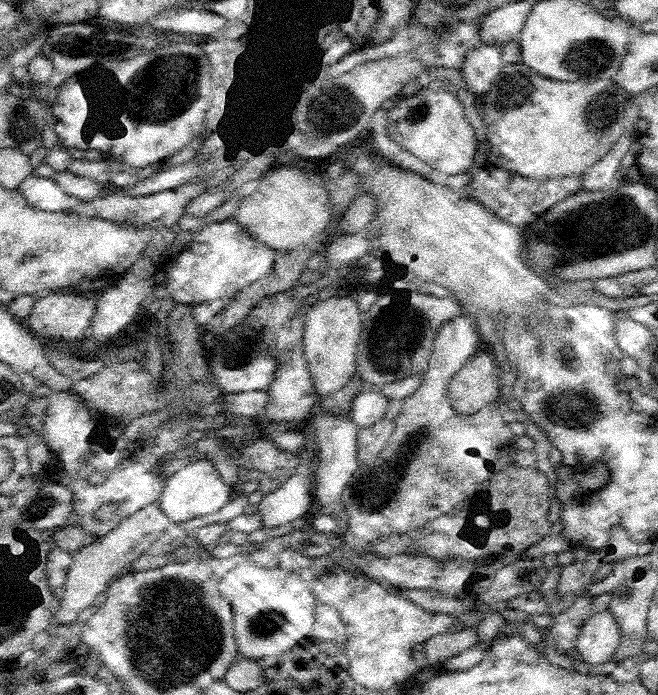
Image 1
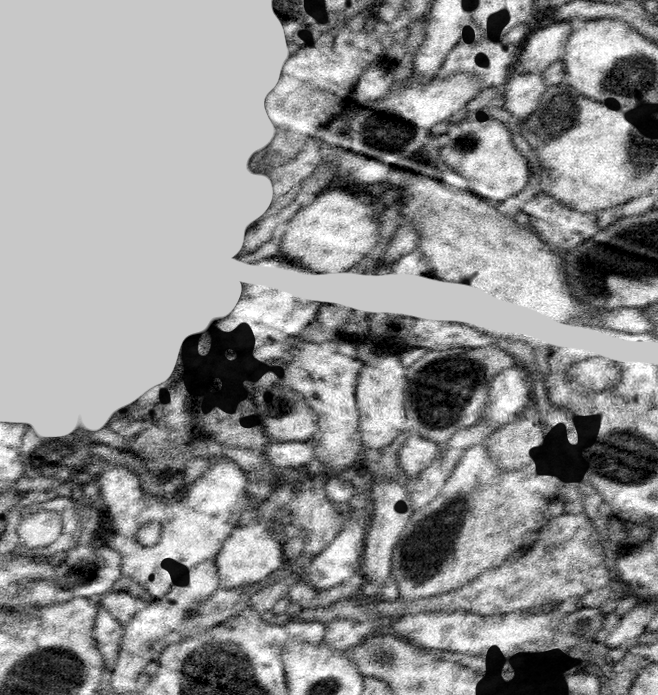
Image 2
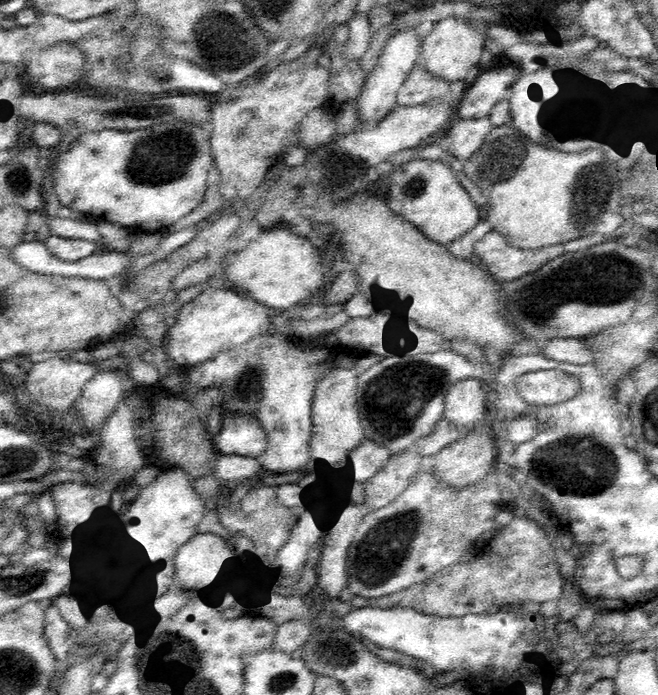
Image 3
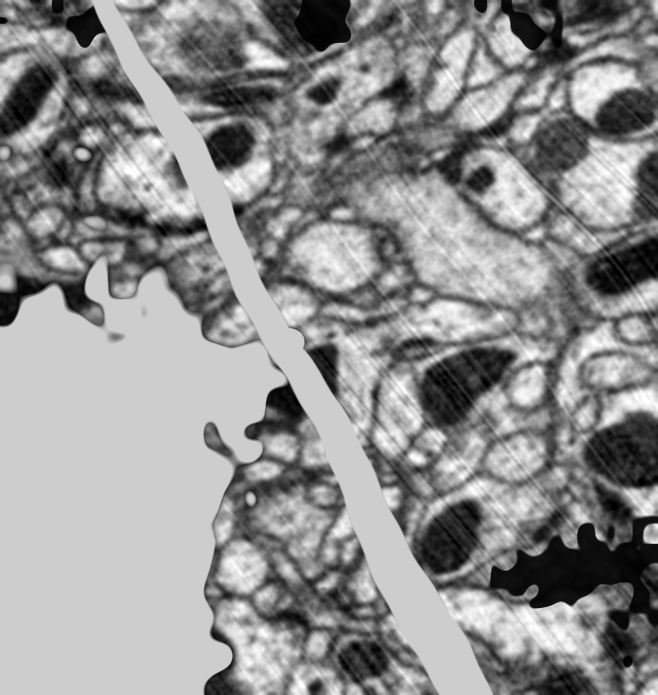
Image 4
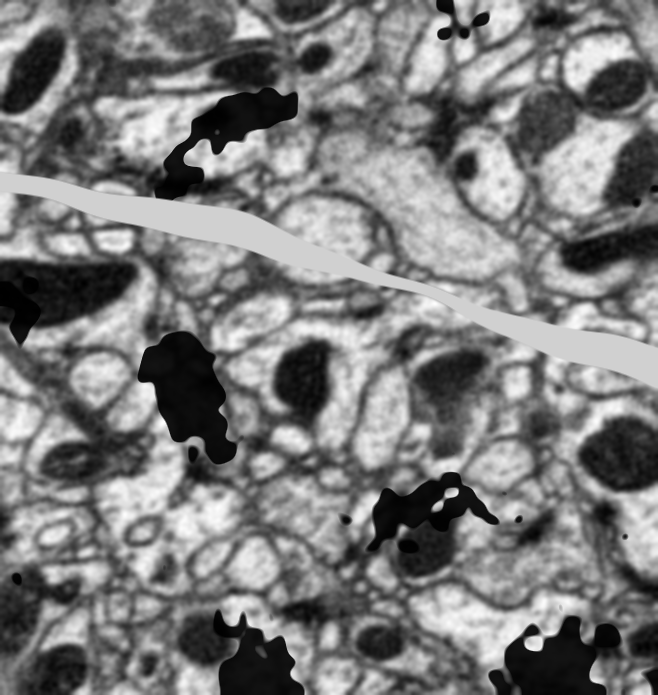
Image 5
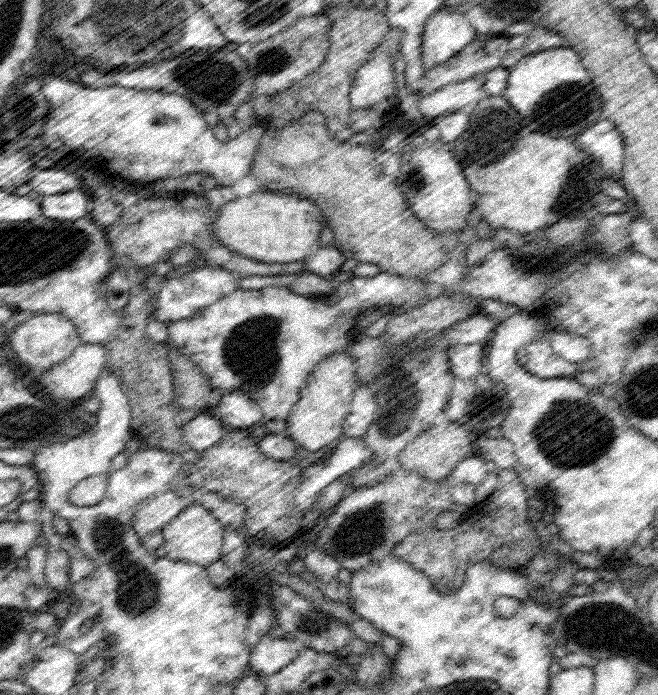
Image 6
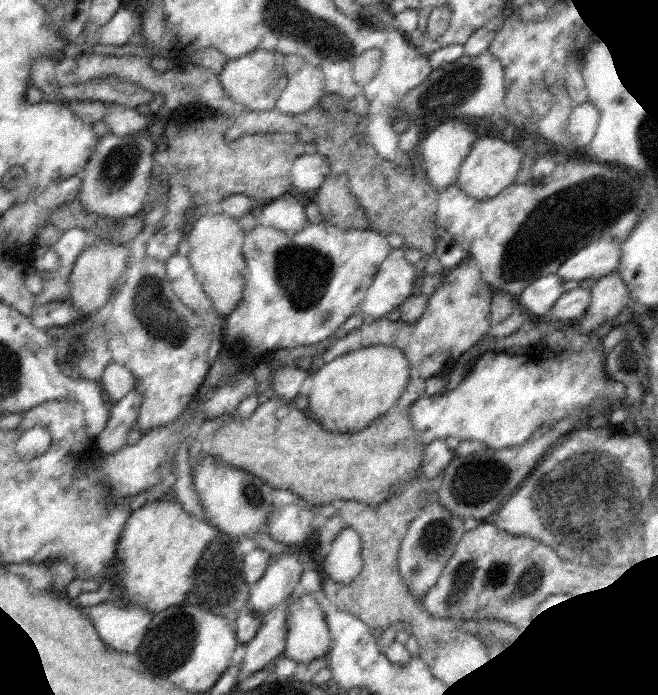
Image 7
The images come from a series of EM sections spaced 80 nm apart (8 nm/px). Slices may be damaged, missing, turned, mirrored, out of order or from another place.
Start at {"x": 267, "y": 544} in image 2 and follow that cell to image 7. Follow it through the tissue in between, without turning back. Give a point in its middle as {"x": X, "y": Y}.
{"x": 252, "y": 79}

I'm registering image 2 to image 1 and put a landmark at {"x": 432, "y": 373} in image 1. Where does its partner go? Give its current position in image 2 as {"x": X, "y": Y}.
{"x": 479, "y": 426}

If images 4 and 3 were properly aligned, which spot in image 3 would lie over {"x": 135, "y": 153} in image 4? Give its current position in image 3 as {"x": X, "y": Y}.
{"x": 98, "y": 151}

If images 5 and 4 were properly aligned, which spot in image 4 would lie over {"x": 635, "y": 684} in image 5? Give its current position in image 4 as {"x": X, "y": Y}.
{"x": 651, "y": 676}

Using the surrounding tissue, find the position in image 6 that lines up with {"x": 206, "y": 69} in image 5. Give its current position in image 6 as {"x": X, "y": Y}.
{"x": 154, "y": 72}

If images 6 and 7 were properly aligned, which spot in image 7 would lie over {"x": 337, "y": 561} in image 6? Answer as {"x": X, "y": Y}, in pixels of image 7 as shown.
{"x": 121, "y": 137}

